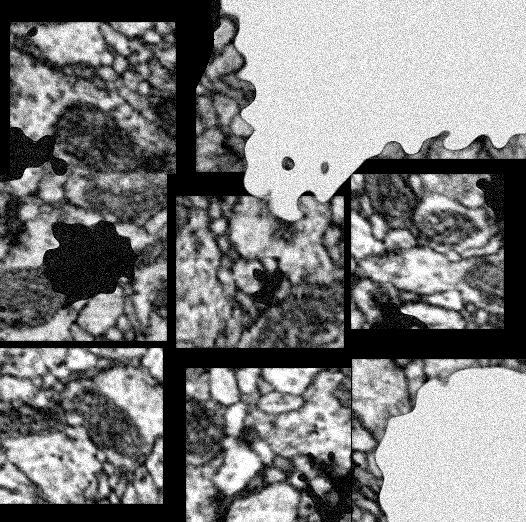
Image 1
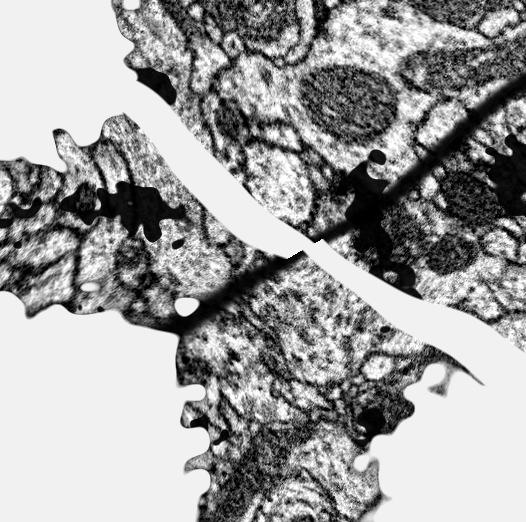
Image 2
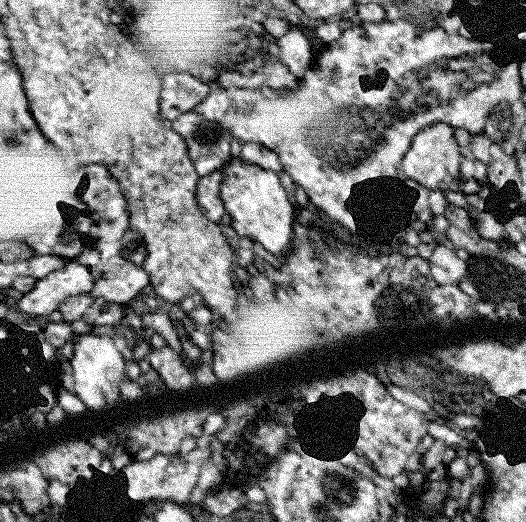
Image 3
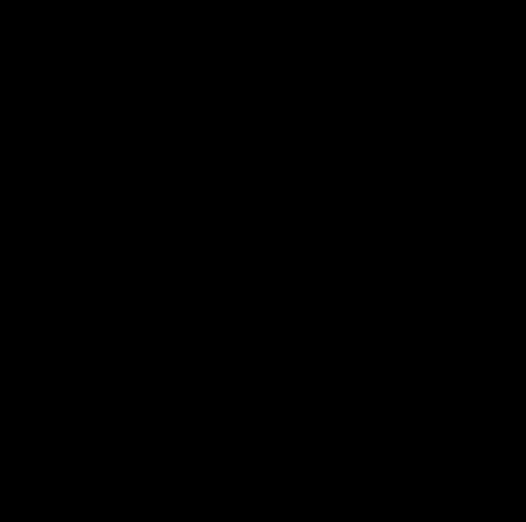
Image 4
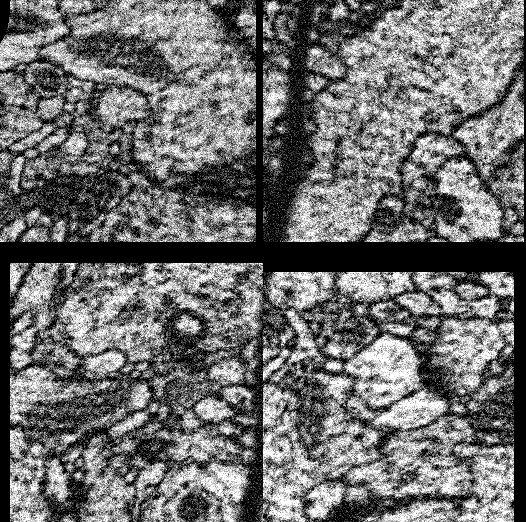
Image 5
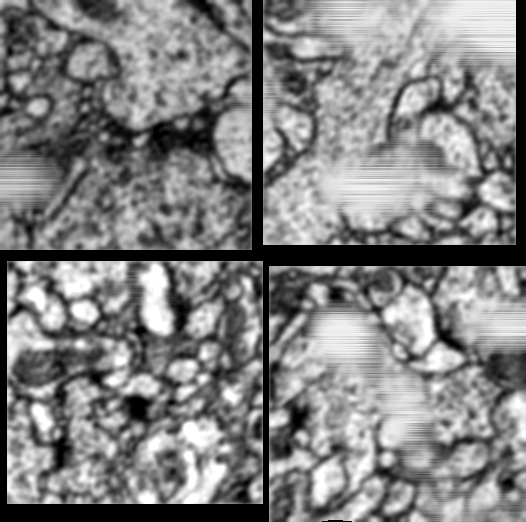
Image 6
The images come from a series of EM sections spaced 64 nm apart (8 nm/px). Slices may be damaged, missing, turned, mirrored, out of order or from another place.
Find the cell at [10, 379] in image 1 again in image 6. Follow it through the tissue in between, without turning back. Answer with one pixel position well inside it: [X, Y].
[199, 323]

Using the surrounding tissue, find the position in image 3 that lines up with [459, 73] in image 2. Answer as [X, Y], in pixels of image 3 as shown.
[445, 84]

